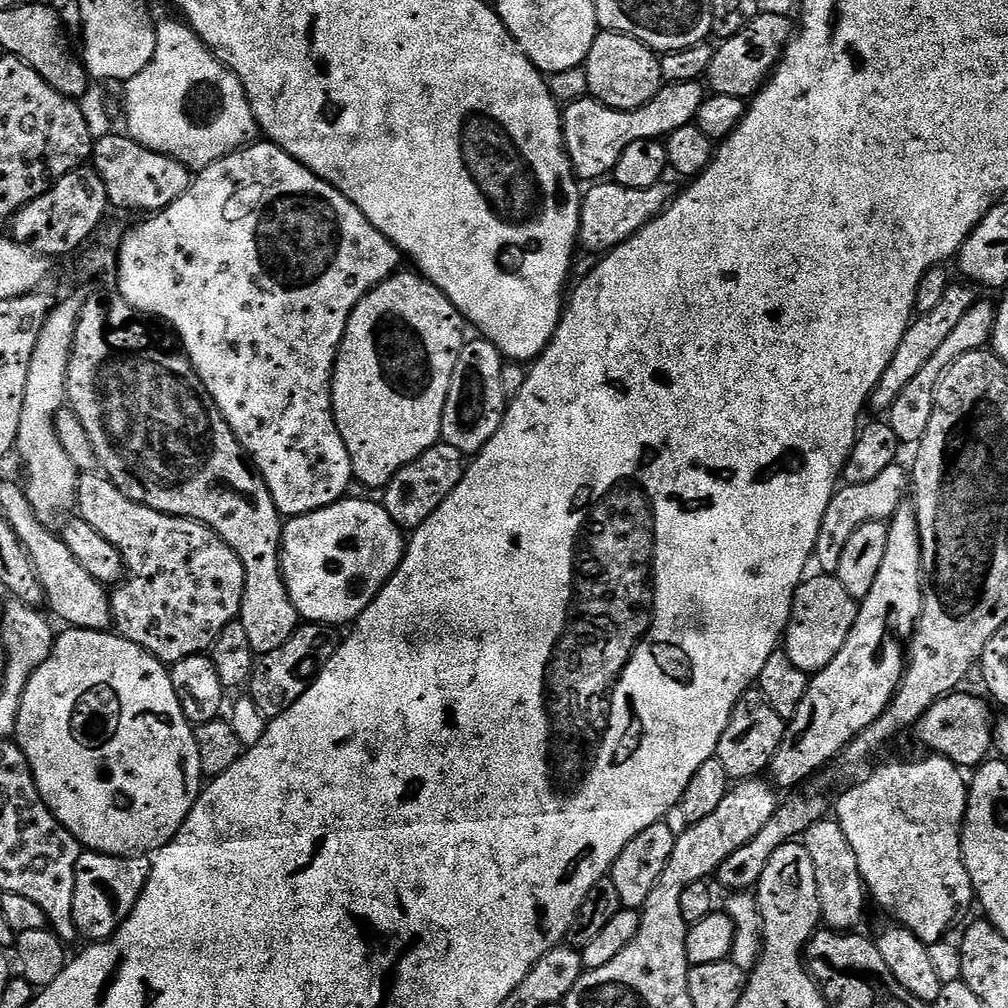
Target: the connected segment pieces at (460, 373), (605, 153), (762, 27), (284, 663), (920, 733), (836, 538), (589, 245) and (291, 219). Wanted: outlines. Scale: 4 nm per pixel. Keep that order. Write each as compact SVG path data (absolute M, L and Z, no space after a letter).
M475 339L465 342L462 354L458 354L458 366L454 366L454 378L450 378L450 394L446 394L440 427L440 440L465 454L481 452L486 442L498 434L498 426L502 426L504 413L510 403L502 394L504 357L488 340Z
M674 82L665 83L658 94L650 98L650 102L634 110L611 108L595 98L575 100L563 105L564 141L577 177L584 182L596 182L607 177L604 176L607 172L608 175L615 173L618 158L622 158L622 150L626 150L626 146L647 140L663 141L674 134L674 130L682 130L682 126L695 121L705 98L706 88L703 83Z
M761 10L746 30L734 34L734 38L721 40L715 45L708 67L706 84L717 96L729 96L747 101L764 87L775 67L784 56L789 40L794 36L794 24L780 12Z
M301 623L294 634L290 634L290 638L286 638L286 642L278 646L278 650L265 652L257 659L252 668L252 677L248 679L246 692L251 696L254 706L262 710L265 718L282 715L290 710L290 706L294 706L294 702L298 702L298 698L302 698L302 694L306 694L326 662L334 658L336 647L341 642L341 637L336 636L336 632L337 629L330 624Z
M965 690L951 692L941 700L936 700L926 714L914 725L914 733L920 739L920 744L929 753L945 756L954 762L961 770L972 770L989 759L993 751L992 729L994 715L988 709L987 699L979 700Z
M897 462L886 466L886 470L882 470L882 474L871 482L837 487L836 493L830 498L830 506L826 506L826 518L822 518L822 526L818 530L814 564L820 567L817 569L821 573L834 574L838 570L838 558L842 558L842 550L846 550L846 542L850 542L858 526L875 520L891 521L893 514L909 499L910 472L902 464Z
M596 182L591 185L592 188L583 193L580 202L580 238L579 247L585 253L604 254L609 250L617 248L622 242L629 240L634 234L638 234L638 230L642 230L652 221L658 214L662 214L665 208L676 199L677 189L672 189L668 182L661 182L654 186L646 186L645 188L631 188L630 186L622 186L615 182Z
M253 142L236 152L231 152L226 158L199 169L182 198L178 198L160 212L144 218L137 228L132 228L125 234L124 241L120 244L120 253L117 251L114 256L114 269L116 268L116 276L120 279L118 291L121 301L144 316L157 316L158 319L165 320L176 331L176 336L184 347L183 355L206 386L222 418L226 418L230 430L243 446L244 454L252 467L266 482L274 498L274 506L279 510L281 517L291 518L322 510L349 495L354 477L346 442L342 442L342 434L332 413L332 366L336 363L346 322L354 306L358 306L360 299L370 289L378 286L401 267L402 254L383 234L374 230L374 226L370 226L366 214L362 214L362 210L358 210L358 206L350 202L350 198L346 198L337 188L315 176L307 166L298 163L276 144L260 143Z

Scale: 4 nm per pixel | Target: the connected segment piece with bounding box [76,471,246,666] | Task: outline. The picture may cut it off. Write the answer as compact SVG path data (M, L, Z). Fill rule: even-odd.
M99 471L81 475L76 491L78 516L85 520L118 550L124 560L123 579L111 589L112 623L124 639L142 646L165 666L182 662L182 658L207 653L212 643L239 617L246 574L238 554L212 528L185 516L171 516L142 506L112 485Z

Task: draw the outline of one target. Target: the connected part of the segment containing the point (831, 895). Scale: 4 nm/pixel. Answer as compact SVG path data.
M834 818L814 822L814 826L804 832L802 843L806 854L810 854L810 862L814 862L823 923L832 930L859 929L864 916L866 889L858 870L858 858L854 858L854 846L850 846L846 834L842 834L842 826Z

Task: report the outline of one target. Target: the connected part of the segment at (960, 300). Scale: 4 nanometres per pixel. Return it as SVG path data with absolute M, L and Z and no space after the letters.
M949 283L946 294L942 294L938 306L934 306L930 314L917 315L908 325L906 334L902 334L902 342L898 342L898 350L890 366L886 366L886 374L882 374L882 378L878 378L878 386L874 386L870 401L871 411L873 408L880 414L887 413L888 409L894 406L894 402L898 402L898 394L902 394L902 390L906 390L906 385L918 375L922 366L930 362L930 357L942 347L942 341L954 331L954 326L958 326L958 321L966 314L966 310L970 310L970 306L976 304L977 289L967 283L959 283Z

